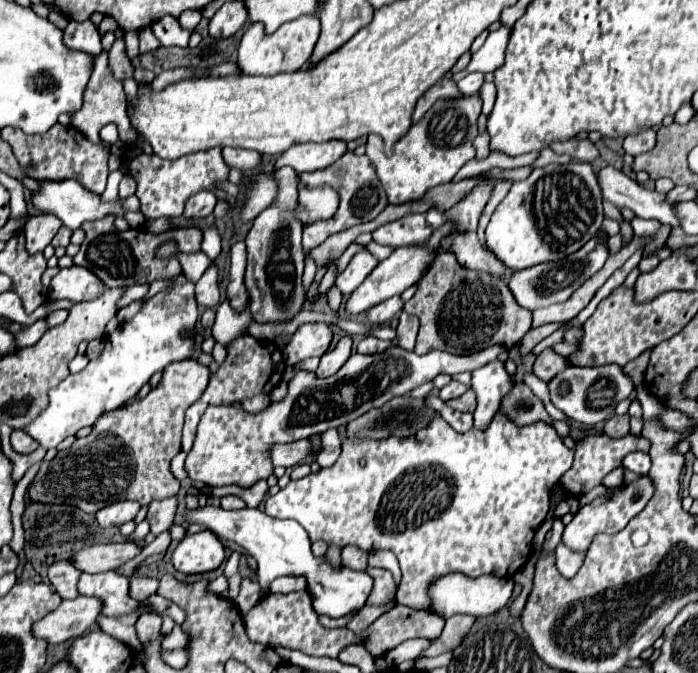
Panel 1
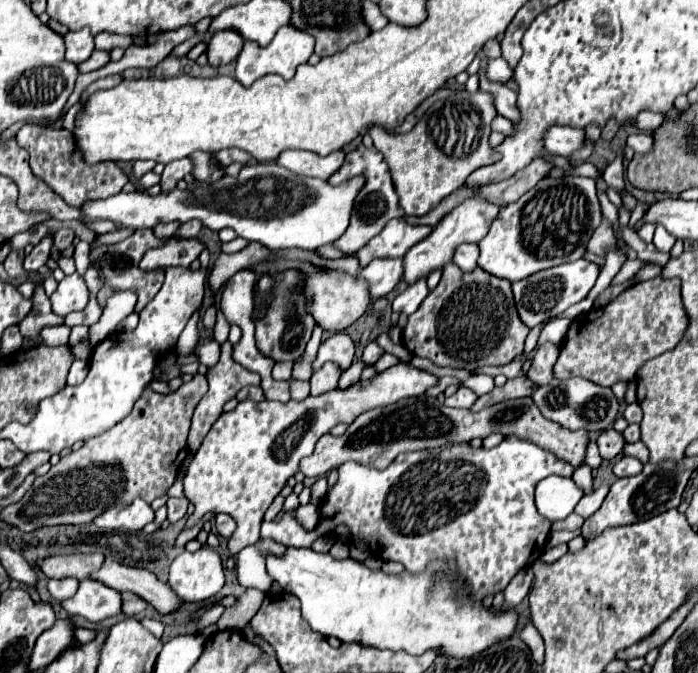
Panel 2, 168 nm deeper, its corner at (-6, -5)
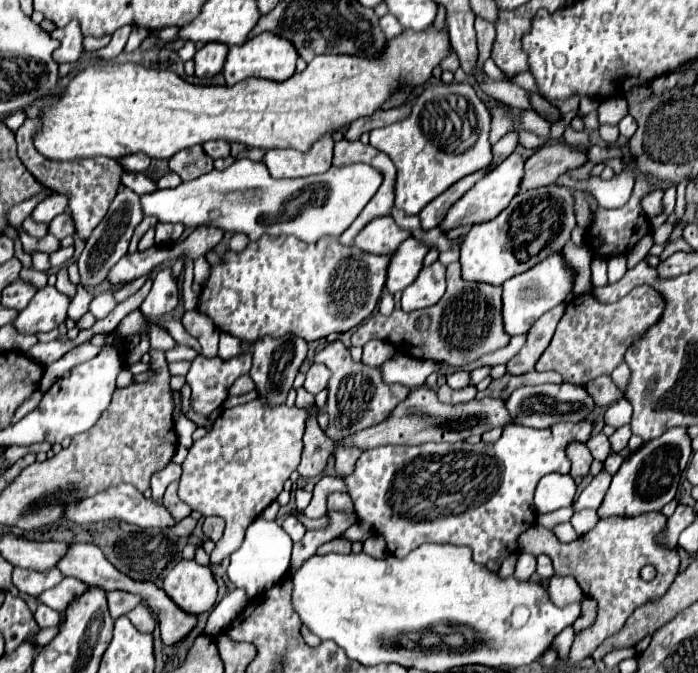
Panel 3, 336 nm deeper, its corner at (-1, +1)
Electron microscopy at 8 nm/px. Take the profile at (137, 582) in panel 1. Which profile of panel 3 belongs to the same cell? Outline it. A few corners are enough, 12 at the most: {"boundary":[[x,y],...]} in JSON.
{"boundary":[[122,590],[108,592],[108,610],[116,620],[142,598]]}

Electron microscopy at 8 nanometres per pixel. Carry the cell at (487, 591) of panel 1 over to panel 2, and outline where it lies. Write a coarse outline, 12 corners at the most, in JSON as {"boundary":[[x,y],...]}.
{"boundary":[[533,568],[513,576],[505,588],[505,606],[515,608],[529,594]]}

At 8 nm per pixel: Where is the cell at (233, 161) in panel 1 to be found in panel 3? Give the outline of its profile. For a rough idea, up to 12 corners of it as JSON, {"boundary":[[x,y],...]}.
{"boundary":[[224,140],[204,144],[210,158],[230,156],[230,144]]}

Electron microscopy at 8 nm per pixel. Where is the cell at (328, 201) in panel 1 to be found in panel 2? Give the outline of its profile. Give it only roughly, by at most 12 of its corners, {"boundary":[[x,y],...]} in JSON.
{"boundary":[[275,162],[187,190],[119,192],[87,220],[201,220],[269,250],[349,226],[365,176],[331,186]]}

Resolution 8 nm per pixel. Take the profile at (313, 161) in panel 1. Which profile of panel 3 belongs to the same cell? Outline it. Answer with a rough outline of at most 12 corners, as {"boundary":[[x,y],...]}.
{"boundary":[[332,138],[308,152],[268,150],[264,164],[274,178],[326,172],[332,166]]}

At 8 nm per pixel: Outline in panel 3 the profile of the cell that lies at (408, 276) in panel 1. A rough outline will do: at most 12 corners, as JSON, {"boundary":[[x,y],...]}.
{"boundary":[[512,152],[438,224],[444,232],[496,218],[516,196],[524,158]]}

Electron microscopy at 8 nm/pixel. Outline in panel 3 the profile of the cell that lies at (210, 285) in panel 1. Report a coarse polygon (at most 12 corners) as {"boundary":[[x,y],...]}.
{"boundary":[[188,310],[182,324],[202,356],[218,352],[218,330],[204,312]]}

